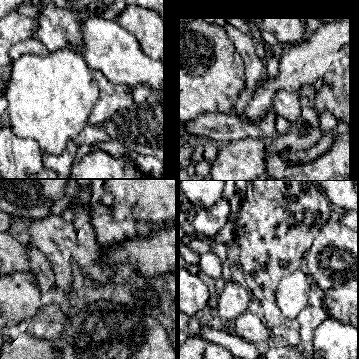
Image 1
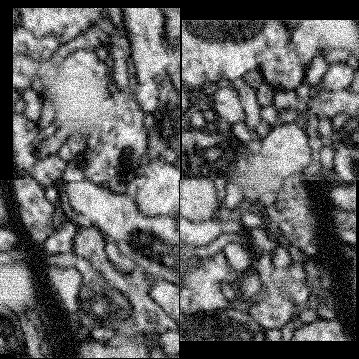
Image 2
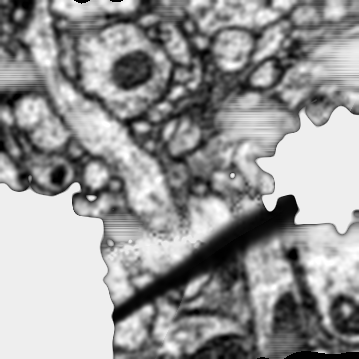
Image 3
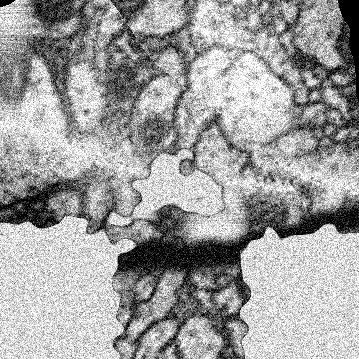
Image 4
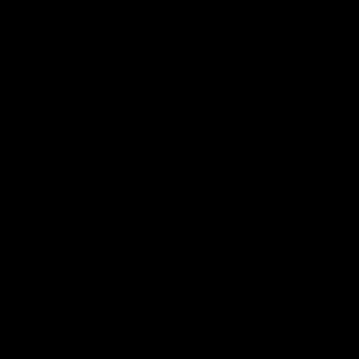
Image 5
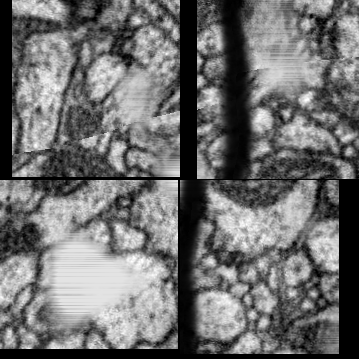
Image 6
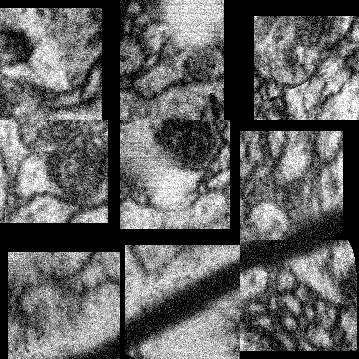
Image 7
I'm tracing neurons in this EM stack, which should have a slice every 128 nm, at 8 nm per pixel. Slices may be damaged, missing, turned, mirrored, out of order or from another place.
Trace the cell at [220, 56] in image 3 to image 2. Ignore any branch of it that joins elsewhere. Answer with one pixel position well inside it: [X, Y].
[197, 200]

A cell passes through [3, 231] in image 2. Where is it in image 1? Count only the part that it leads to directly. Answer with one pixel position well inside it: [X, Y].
[224, 127]

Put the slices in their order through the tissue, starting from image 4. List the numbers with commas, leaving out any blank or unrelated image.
4, 7, 3, 1, 6, 2

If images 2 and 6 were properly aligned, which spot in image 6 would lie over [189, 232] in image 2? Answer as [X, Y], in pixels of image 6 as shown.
[321, 69]

